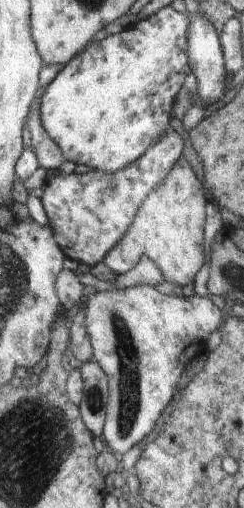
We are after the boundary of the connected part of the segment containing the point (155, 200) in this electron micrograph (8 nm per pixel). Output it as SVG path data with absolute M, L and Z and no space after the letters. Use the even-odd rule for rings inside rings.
M181 156L167 177L141 203L131 228L104 257L105 265L111 271L123 274L135 269L139 261L153 261L167 283L190 288L207 257L203 246L203 225L208 201L204 183L197 178L187 158Z

